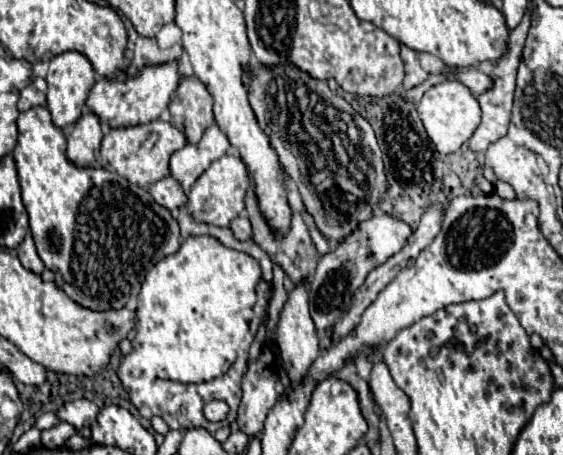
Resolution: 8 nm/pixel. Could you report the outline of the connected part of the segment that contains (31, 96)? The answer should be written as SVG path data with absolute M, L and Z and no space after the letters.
M34 78L32 84L20 92L20 100L18 100L20 112L26 112L36 106L46 106L46 80L44 78Z

